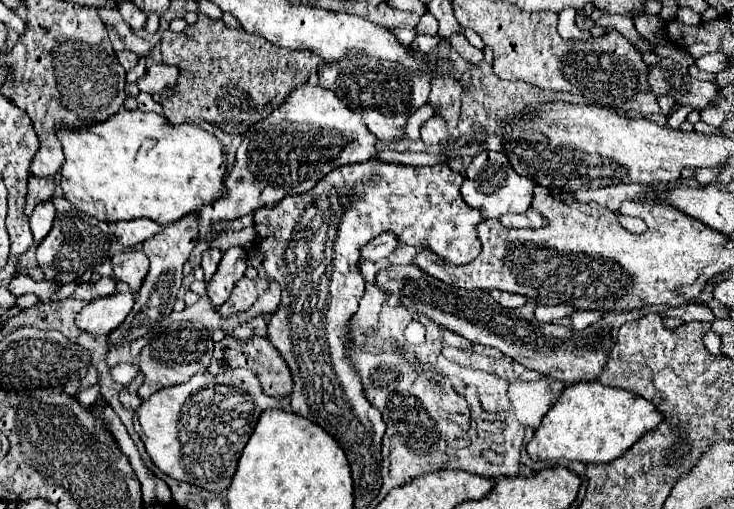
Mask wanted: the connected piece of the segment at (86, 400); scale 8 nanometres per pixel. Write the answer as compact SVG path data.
M92 385L92 387L88 387L88 389L82 389L82 391L78 393L78 399L80 399L80 403L82 403L84 407L90 407L92 403L96 403L96 401L100 399L100 385Z

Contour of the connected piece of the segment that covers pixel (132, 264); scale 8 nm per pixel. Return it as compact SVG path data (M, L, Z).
M140 249L120 251L120 253L112 255L112 267L114 267L116 279L126 281L134 291L138 291L138 287L142 285L142 279L146 277L146 271L148 271L148 259L146 259L144 251L140 251Z

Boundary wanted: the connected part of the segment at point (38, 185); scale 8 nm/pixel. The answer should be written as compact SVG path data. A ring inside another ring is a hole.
M30 177L28 179L28 195L26 195L26 215L30 217L34 207L46 199L52 197L54 193L54 179L52 177Z

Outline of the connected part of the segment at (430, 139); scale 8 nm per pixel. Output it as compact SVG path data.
M442 117L428 119L424 123L424 127L420 129L420 133L422 133L422 141L424 141L426 147L430 147L430 145L442 145L450 137L450 133L446 129L446 121Z

